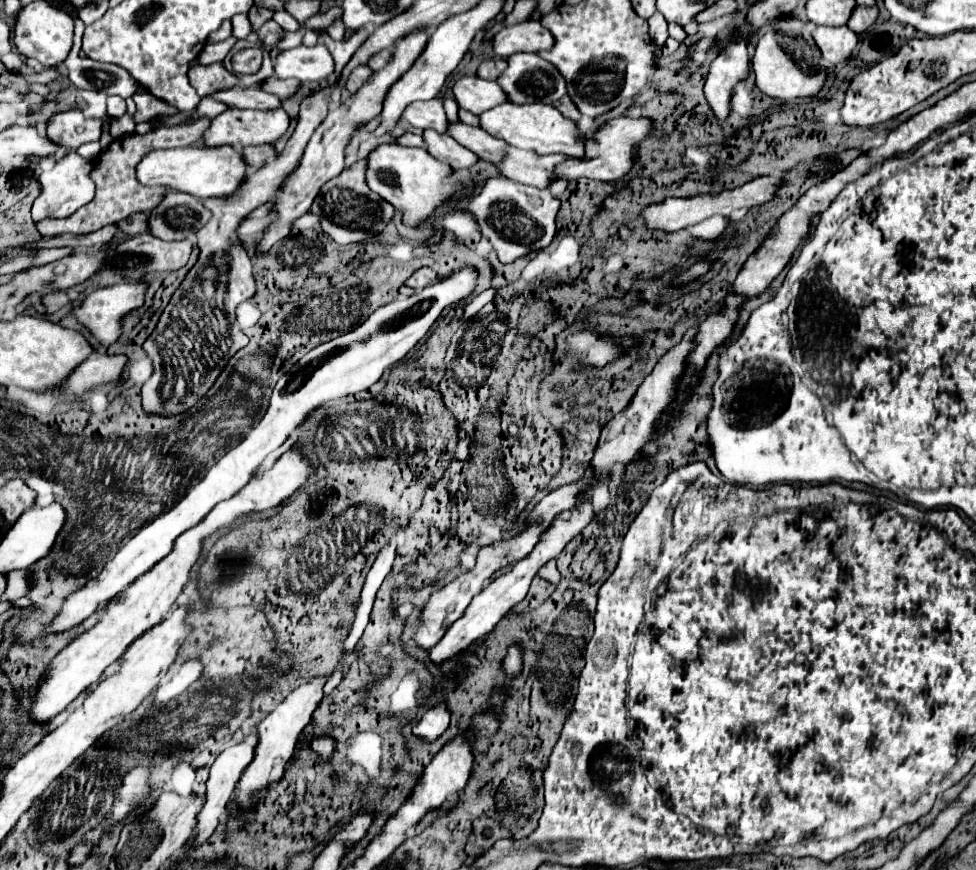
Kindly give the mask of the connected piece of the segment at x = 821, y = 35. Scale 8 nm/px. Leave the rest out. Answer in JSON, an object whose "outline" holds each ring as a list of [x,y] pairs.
{"outline":[[[818,27],[812,33],[816,45],[820,47],[824,59],[832,65],[842,65],[850,59],[858,45],[858,35],[844,27]]]}

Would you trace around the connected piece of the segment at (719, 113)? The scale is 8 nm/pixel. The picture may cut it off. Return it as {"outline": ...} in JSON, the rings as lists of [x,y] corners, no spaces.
{"outline":[[[736,41],[722,49],[712,61],[704,85],[704,95],[718,121],[728,121],[734,85],[742,83],[750,73],[750,57],[744,41]]]}

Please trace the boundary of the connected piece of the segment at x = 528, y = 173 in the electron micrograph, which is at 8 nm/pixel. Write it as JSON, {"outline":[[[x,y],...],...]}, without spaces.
{"outline":[[[510,147],[506,151],[506,159],[498,165],[498,169],[506,179],[512,179],[512,181],[518,181],[524,185],[532,185],[538,189],[548,189],[554,183],[552,179],[556,177],[556,165],[564,163],[568,159],[574,159],[574,157],[568,157],[568,155],[536,155],[532,151],[520,151],[520,149]]]}

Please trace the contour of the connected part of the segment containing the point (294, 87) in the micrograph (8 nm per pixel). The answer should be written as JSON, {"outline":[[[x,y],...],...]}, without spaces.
{"outline":[[[270,77],[270,79],[264,81],[264,87],[262,87],[262,89],[268,91],[268,93],[278,95],[280,99],[290,99],[290,97],[294,97],[294,95],[298,93],[298,89],[300,89],[300,81],[292,81],[292,79],[282,81],[282,79]]]}

